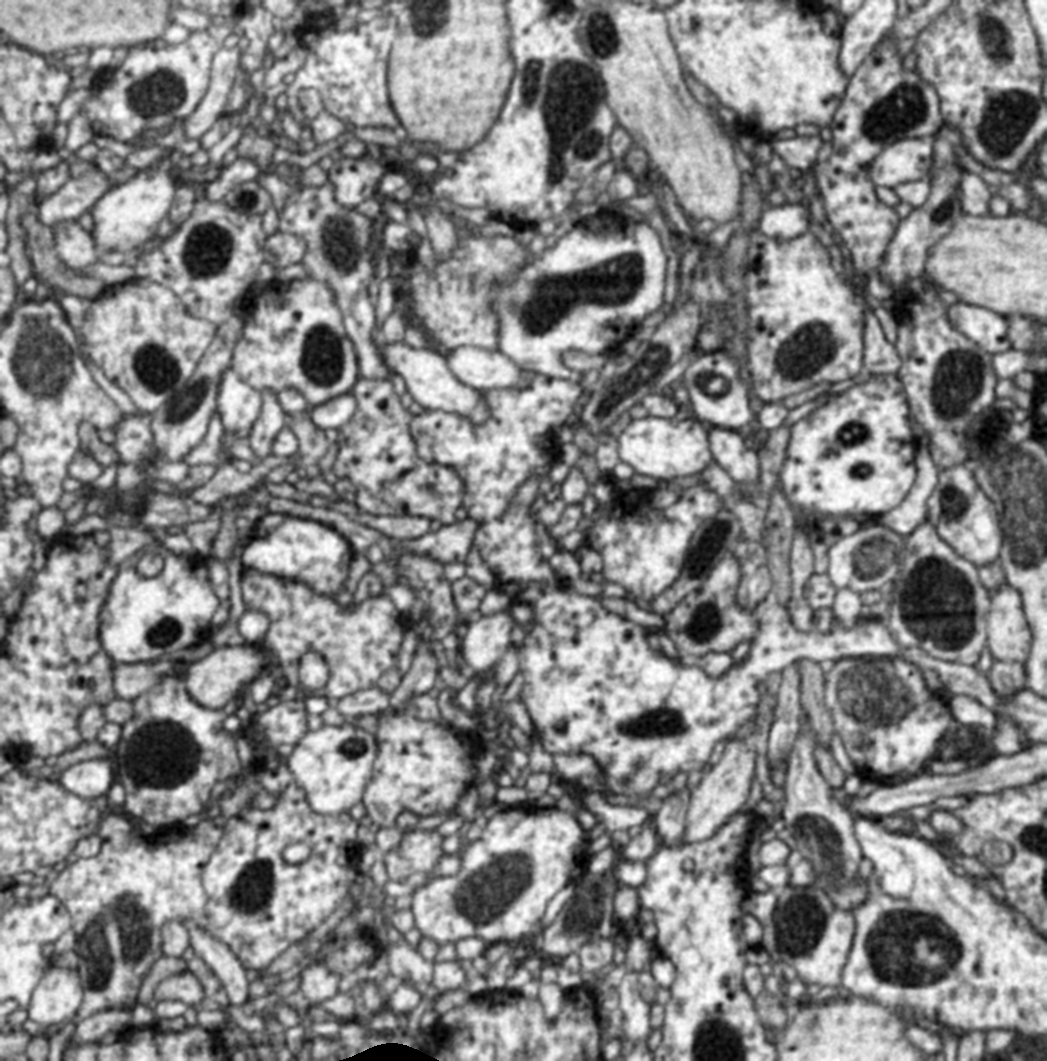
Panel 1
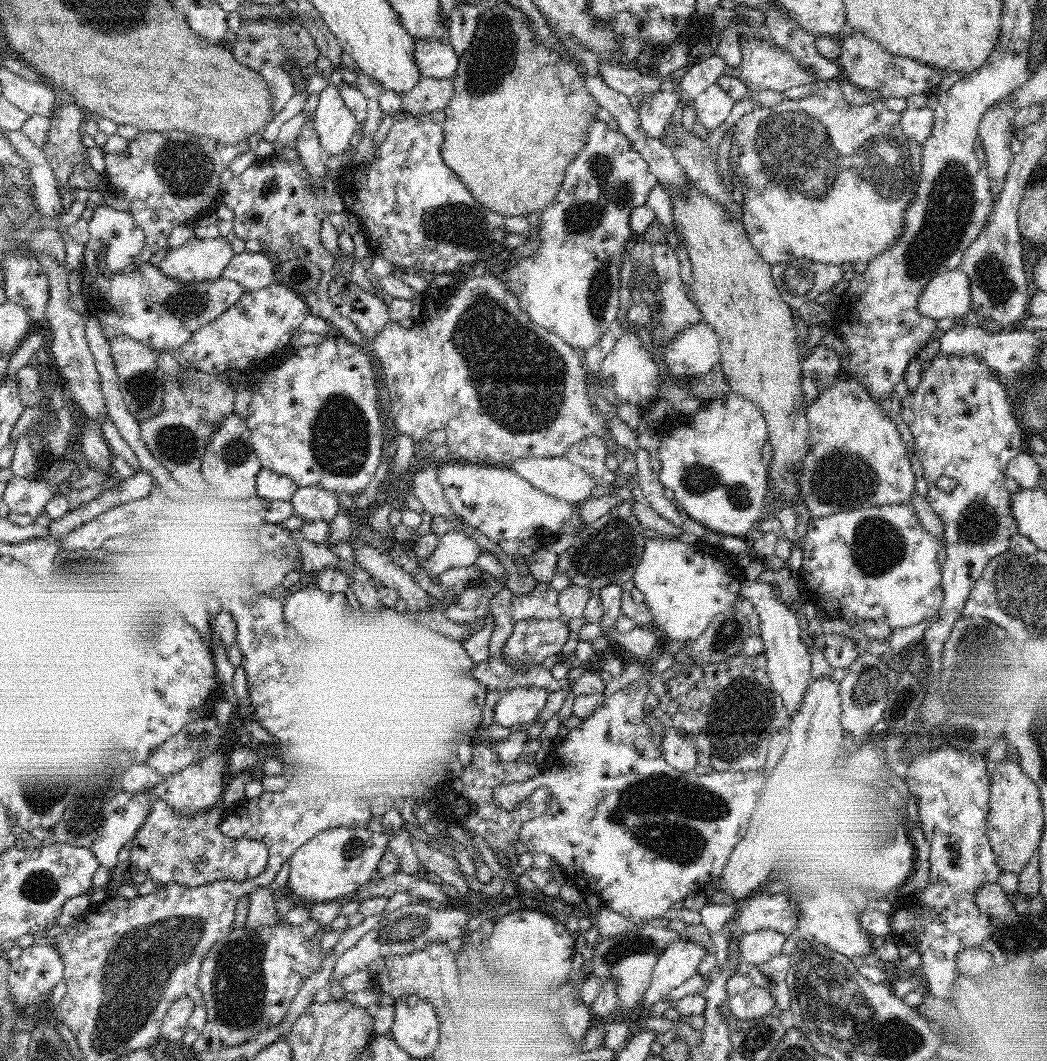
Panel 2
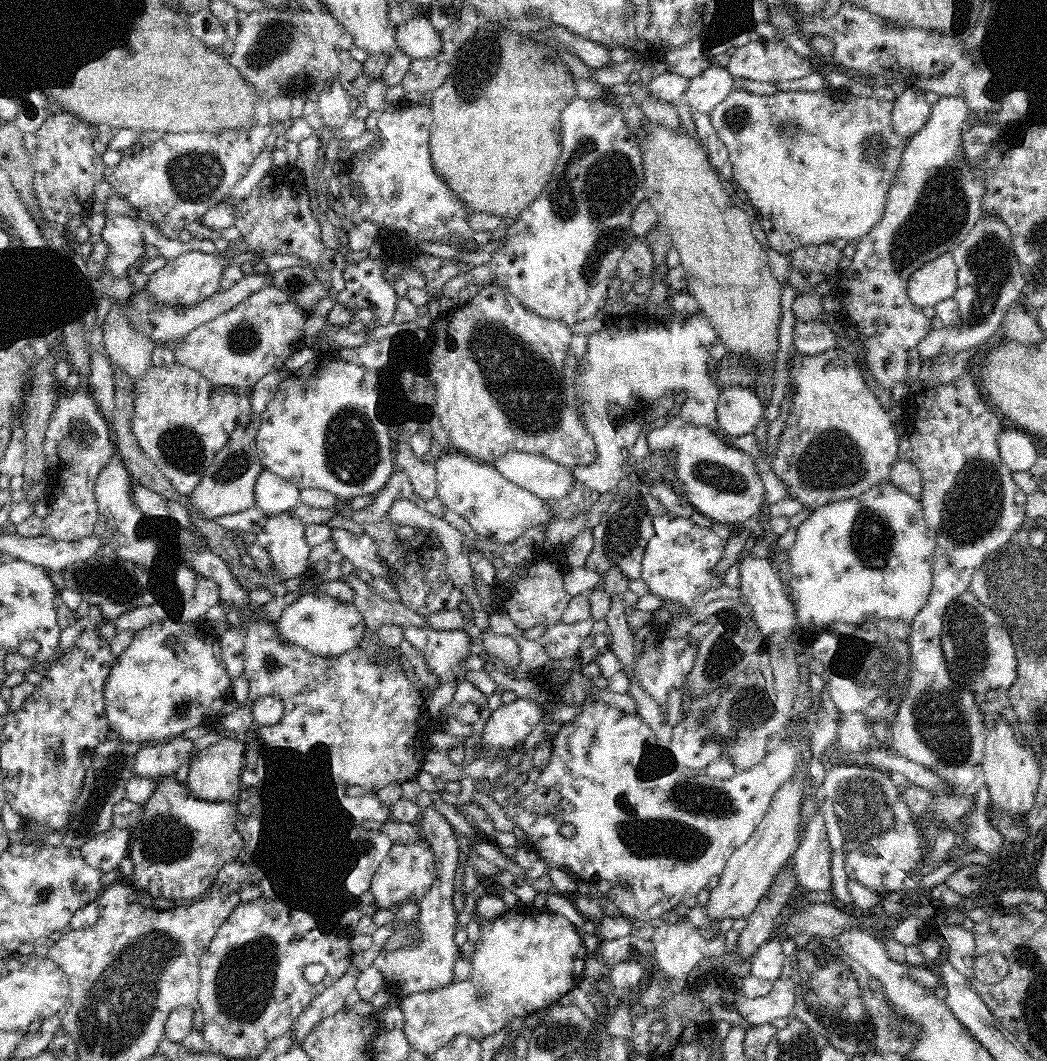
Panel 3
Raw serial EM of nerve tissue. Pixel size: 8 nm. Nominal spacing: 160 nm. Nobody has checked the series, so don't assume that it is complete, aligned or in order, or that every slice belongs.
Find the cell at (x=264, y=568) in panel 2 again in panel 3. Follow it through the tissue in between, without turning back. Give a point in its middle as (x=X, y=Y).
(x=284, y=539)

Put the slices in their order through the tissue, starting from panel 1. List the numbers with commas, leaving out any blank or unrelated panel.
1, 3, 2

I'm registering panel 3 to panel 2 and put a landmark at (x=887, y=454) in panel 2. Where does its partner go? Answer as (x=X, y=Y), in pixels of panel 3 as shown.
(x=881, y=445)

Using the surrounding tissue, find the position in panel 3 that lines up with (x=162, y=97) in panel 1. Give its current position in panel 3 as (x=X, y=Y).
(x=209, y=175)

